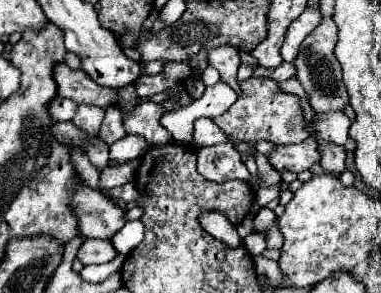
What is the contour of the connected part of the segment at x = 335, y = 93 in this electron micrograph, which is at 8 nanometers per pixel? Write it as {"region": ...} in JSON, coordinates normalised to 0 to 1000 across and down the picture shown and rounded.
{"region":[[[856,58],[840,72],[840,85],[793,140],[782,201],[772,208],[777,229],[777,270],[798,290],[819,365],[835,386],[861,386],[877,372],[903,372],[913,352],[913,311],[898,276],[892,215],[877,195],[877,154],[882,154],[882,78],[871,58]]]}

